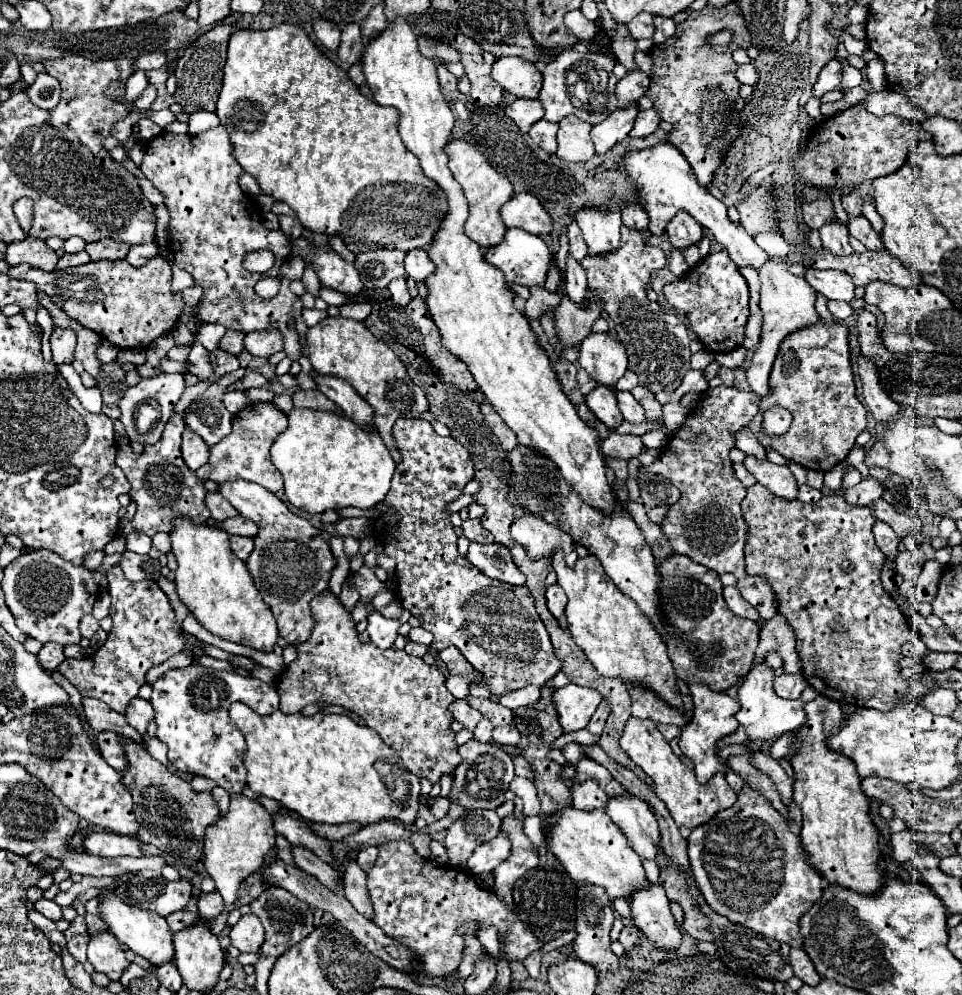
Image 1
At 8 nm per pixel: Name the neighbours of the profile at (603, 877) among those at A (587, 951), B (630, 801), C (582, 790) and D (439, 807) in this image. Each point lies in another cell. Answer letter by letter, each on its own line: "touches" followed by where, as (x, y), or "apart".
A: touches (599, 888)
B: touches (623, 833)
C: touches (588, 810)
D: apart

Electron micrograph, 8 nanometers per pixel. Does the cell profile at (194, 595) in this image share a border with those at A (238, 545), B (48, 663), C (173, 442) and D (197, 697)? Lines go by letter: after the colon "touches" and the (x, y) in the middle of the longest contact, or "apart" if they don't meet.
A: touches (233, 553)
B: apart
C: touches (187, 520)
D: apart

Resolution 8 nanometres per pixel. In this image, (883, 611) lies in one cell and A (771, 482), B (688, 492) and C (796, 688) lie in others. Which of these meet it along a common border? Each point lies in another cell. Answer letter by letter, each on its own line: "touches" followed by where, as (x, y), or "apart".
A: touches (775, 496)
B: touches (745, 559)
C: touches (804, 678)

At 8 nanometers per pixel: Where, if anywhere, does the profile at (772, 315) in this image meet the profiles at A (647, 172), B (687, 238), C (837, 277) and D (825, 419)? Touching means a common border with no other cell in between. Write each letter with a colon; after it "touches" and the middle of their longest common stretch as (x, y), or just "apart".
A: touches (764, 264)
B: apart
C: touches (810, 286)
D: touches (778, 350)

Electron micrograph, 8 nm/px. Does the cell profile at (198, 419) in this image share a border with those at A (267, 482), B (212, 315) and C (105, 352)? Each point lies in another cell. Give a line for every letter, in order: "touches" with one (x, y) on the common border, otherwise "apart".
A: touches (227, 435)
B: apart
C: apart

